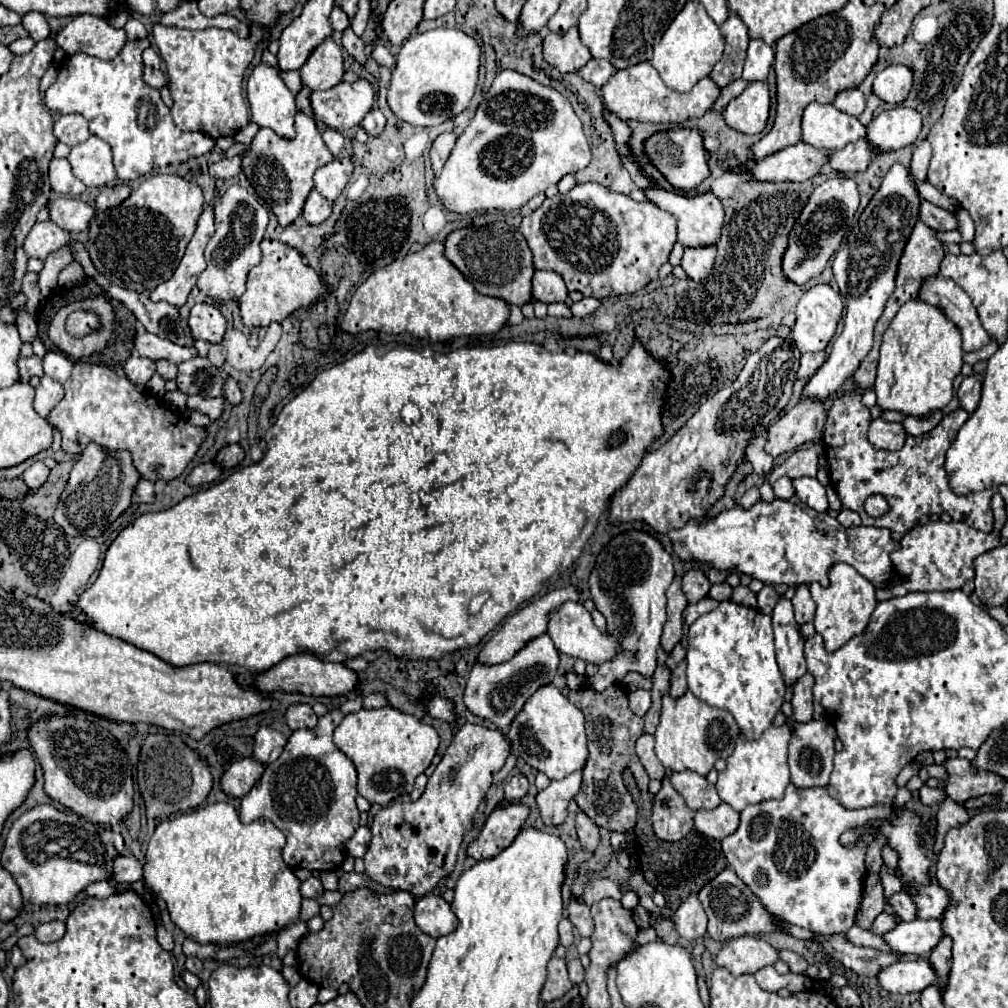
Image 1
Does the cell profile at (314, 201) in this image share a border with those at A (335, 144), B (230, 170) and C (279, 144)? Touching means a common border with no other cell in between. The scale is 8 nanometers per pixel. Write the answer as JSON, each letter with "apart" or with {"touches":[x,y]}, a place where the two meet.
{"A":"apart","B":"apart","C":{"touches":[305,201]}}

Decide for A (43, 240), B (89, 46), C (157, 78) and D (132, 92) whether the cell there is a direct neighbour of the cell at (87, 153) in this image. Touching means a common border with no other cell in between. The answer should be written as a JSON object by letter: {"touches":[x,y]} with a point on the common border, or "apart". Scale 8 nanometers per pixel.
{"A":"apart","B":"apart","C":"apart","D":{"touches":[111,153]}}

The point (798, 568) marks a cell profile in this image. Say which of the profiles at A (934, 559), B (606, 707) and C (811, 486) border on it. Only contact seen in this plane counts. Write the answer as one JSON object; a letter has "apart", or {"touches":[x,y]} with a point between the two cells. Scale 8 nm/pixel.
{"A":{"touches":[891,568]},"B":"apart","C":{"touches":[811,508]}}

